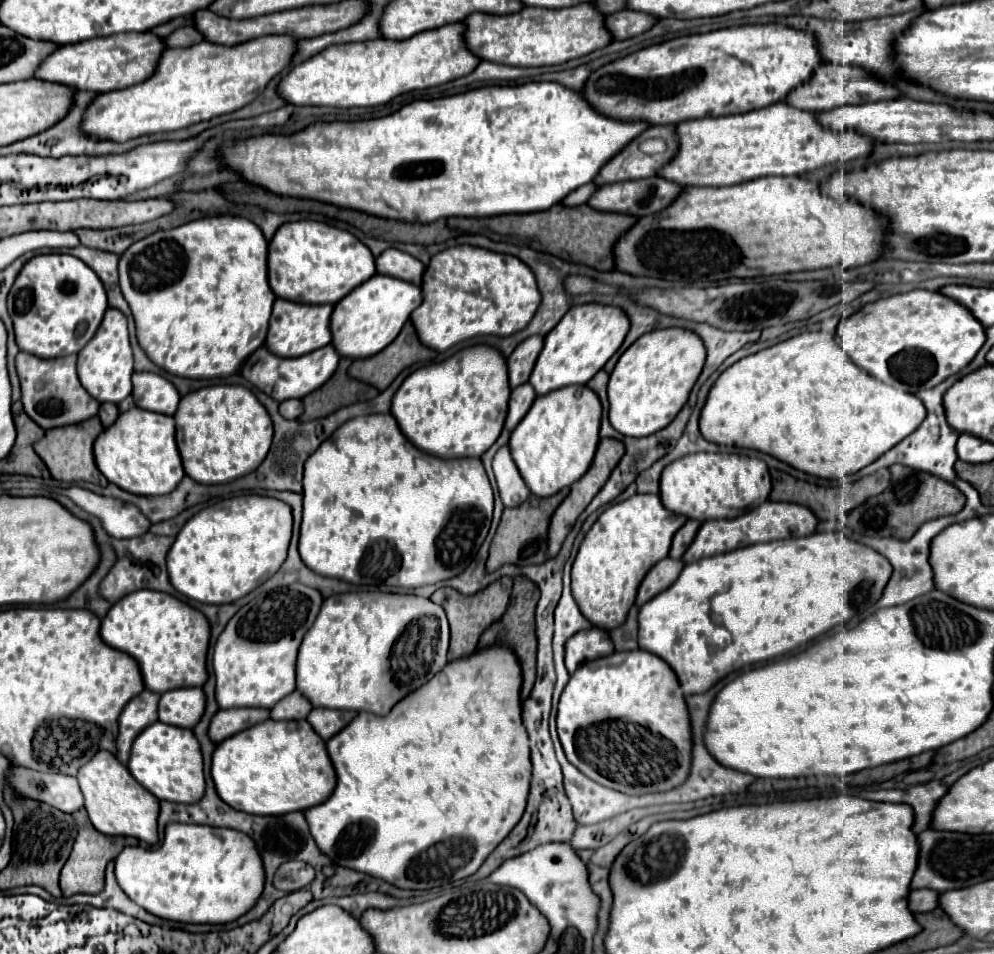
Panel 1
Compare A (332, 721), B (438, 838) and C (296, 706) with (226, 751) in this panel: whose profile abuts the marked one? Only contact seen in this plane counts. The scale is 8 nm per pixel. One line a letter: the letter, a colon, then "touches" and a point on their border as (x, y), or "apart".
A: touches (314, 730)
B: touches (335, 776)
C: touches (286, 720)

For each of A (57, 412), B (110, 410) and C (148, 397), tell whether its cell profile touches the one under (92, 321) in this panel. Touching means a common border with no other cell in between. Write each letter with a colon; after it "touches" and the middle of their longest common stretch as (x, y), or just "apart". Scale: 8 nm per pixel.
A: touches (47, 358)
B: apart
C: apart

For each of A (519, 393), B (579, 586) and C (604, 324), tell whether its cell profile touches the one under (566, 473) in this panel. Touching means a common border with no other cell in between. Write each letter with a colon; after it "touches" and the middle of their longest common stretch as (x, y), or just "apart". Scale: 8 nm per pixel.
A: touches (526, 414)
B: apart
C: touches (561, 387)

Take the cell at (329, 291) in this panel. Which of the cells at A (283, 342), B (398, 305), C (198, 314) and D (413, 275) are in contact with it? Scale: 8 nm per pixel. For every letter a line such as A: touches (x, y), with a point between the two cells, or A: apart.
A: touches (304, 302)
B: touches (355, 287)
C: touches (267, 271)
D: touches (375, 265)

